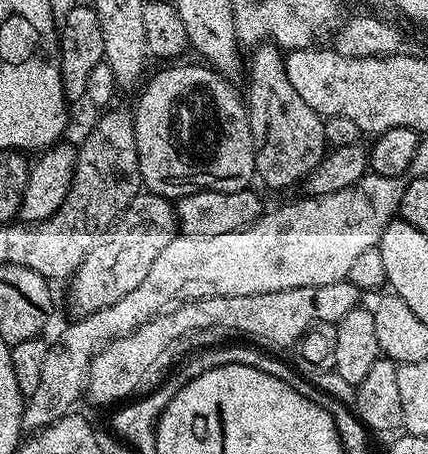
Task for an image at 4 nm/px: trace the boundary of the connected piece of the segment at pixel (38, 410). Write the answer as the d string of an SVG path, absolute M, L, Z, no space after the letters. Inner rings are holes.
M368 171L357 183L341 191L327 193L323 197L308 196L307 201L295 201L292 205L283 205L280 209L273 210L272 213L264 212L251 225L229 231L225 235L189 235L180 232L162 249L161 255L157 255L141 287L129 291L125 299L117 299L113 307L105 307L88 317L75 319L55 342L50 342L45 364L41 366L41 383L37 391L26 398L23 406L24 430L38 431L68 416L74 410L71 408L78 403L79 396L84 396L87 373L91 370L95 354L108 341L132 333L139 325L144 325L176 303L200 301L202 297L248 297L258 293L280 293L293 287L313 287L348 280L363 256L378 246L388 223L398 214L404 188L403 177L386 177Z

